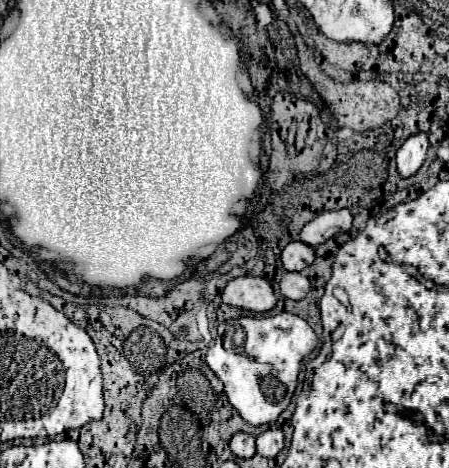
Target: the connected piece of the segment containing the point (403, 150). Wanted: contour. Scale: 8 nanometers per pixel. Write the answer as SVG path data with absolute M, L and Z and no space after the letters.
M427 133L411 135L399 149L397 149L397 173L407 179L417 173L417 169L423 165L427 155L429 139Z

